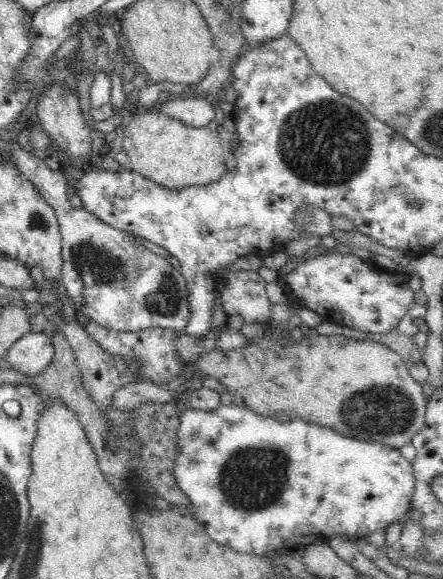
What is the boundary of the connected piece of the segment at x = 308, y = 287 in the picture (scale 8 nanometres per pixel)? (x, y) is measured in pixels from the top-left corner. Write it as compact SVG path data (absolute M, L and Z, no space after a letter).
M337 251L333 253L327 253L325 255L319 255L313 259L306 259L302 263L299 263L292 271L287 271L285 266L280 268L280 272L286 277L282 282L287 290L288 298L294 304L300 307L309 308L319 314L320 317L325 321L331 321L339 325L348 326L349 328L354 328L361 330L361 332L370 332L370 334L387 334L391 330L398 328L401 318L407 315L407 310L413 306L413 294L414 289L409 285L410 275L401 270L393 271L387 270L385 268L379 267L372 259L362 259L356 254L341 254Z

